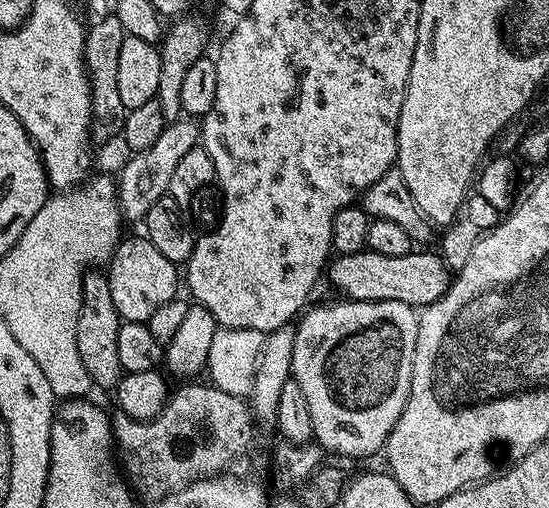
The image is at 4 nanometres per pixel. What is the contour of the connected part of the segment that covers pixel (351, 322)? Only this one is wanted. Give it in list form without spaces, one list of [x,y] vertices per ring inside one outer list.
[[[397,300],[339,301],[343,302],[335,302],[332,306],[312,305],[298,319],[291,357],[291,378],[297,384],[301,384],[301,392],[305,392],[305,401],[309,404],[309,417],[313,420],[314,441],[328,455],[367,458],[378,450],[380,453],[386,447],[387,437],[393,432],[407,403],[417,344],[419,314],[416,307]]]

